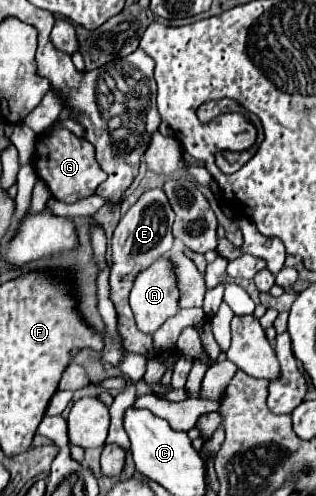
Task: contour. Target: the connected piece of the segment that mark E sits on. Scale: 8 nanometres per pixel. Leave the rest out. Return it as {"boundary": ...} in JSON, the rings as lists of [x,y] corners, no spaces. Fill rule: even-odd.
{"boundary":[[[154,188],[154,190],[146,190],[138,202],[122,216],[122,220],[116,226],[116,232],[112,236],[112,266],[110,266],[110,288],[112,288],[112,302],[116,306],[118,312],[118,332],[124,338],[124,348],[128,348],[130,352],[136,354],[144,354],[144,356],[152,356],[158,354],[158,350],[152,346],[152,336],[144,334],[136,328],[134,324],[134,316],[132,310],[128,306],[128,294],[132,288],[134,278],[146,270],[154,260],[158,260],[160,256],[168,254],[172,248],[172,220],[174,220],[174,212],[168,204],[166,192],[162,188]]]}

